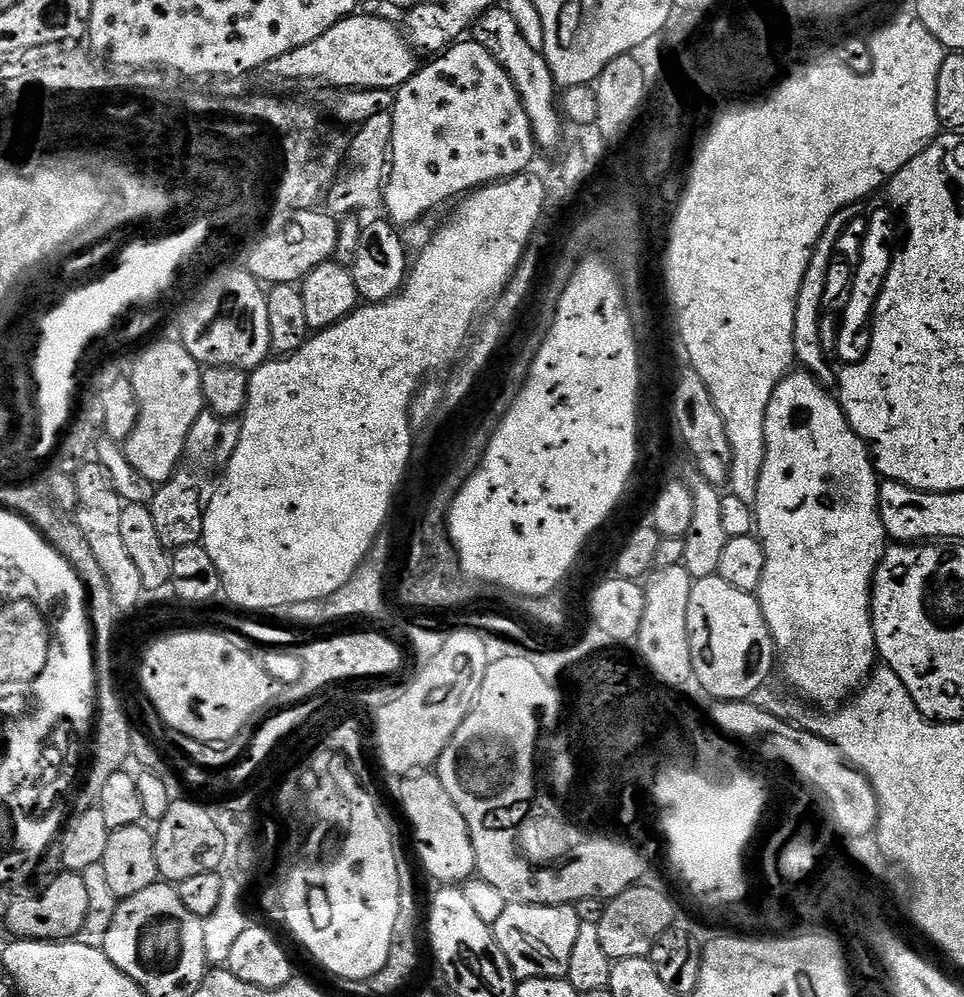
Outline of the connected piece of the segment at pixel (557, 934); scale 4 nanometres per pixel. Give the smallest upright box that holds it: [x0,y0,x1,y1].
[491,902,582,981]

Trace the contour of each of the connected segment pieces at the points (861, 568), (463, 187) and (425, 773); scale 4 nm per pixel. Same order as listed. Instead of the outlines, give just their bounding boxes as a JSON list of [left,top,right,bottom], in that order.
[[754,370,886,710],[382,42,538,226],[399,770,476,886]]

